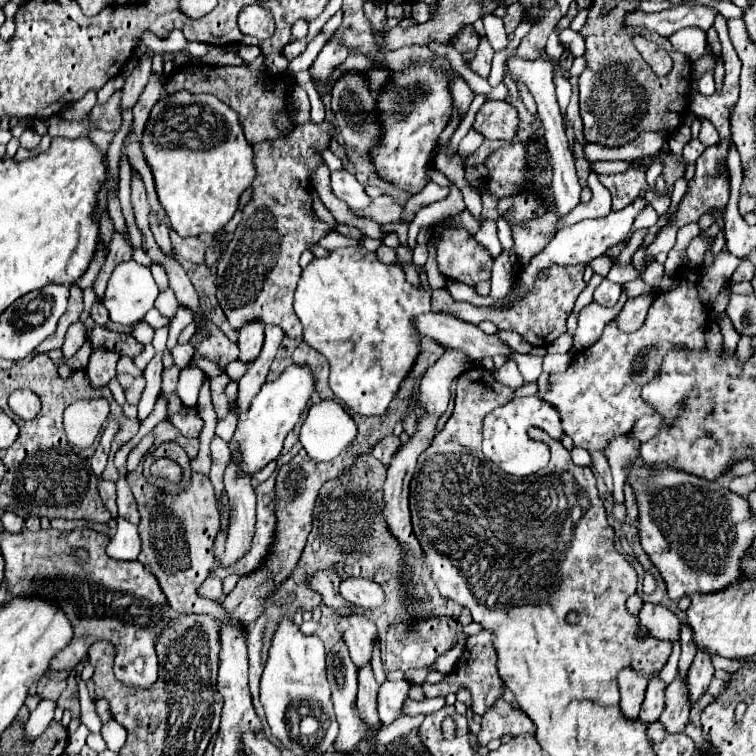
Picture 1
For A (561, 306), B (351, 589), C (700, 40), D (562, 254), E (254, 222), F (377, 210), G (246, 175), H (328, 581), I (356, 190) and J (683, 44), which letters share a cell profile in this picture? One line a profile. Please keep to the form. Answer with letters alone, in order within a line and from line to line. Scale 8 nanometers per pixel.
A
B
C J
D
E
F
G
H
I

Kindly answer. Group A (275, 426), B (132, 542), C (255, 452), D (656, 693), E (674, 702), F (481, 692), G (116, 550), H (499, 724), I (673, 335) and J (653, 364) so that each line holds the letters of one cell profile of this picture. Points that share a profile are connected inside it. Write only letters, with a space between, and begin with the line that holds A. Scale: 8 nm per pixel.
A C
B G
D
E
F
H
I J

